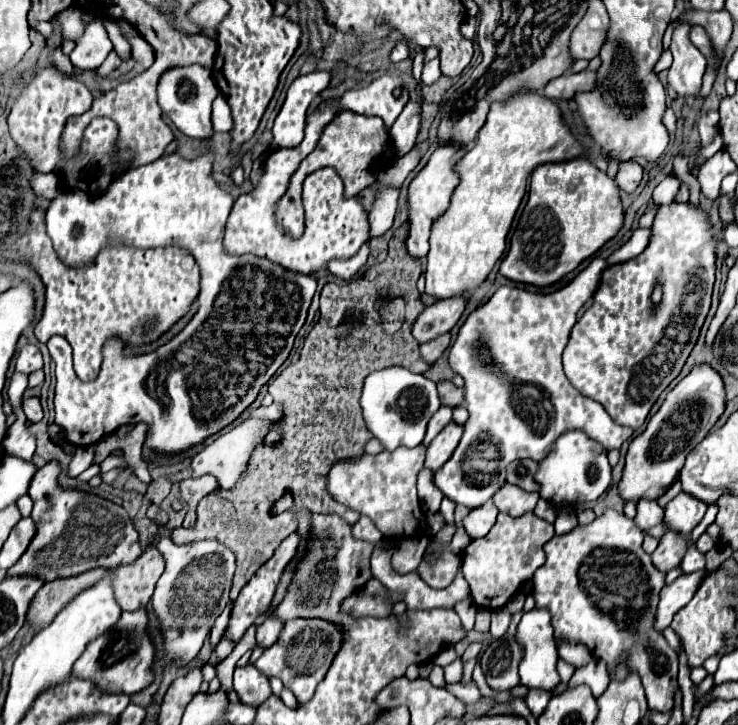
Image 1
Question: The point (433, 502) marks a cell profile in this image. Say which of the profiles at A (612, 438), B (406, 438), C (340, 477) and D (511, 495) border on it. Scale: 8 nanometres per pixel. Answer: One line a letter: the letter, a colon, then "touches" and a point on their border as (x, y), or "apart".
A: touches (437, 486)
B: apart
C: touches (417, 494)
D: apart

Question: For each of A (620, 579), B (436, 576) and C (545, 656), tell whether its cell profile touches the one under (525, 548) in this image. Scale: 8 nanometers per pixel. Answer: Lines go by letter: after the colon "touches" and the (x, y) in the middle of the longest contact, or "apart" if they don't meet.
A: touches (544, 556)
B: touches (461, 562)
C: apart

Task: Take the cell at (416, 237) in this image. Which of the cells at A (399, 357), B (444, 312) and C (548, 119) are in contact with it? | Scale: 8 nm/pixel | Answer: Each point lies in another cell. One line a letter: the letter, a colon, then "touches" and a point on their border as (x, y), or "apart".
A: touches (406, 245)
B: apart
C: touches (449, 202)

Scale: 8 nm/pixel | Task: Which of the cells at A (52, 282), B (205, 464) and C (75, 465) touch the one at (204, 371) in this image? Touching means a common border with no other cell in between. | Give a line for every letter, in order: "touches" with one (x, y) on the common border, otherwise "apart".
A: touches (126, 244)
B: touches (226, 428)
C: touches (86, 445)

